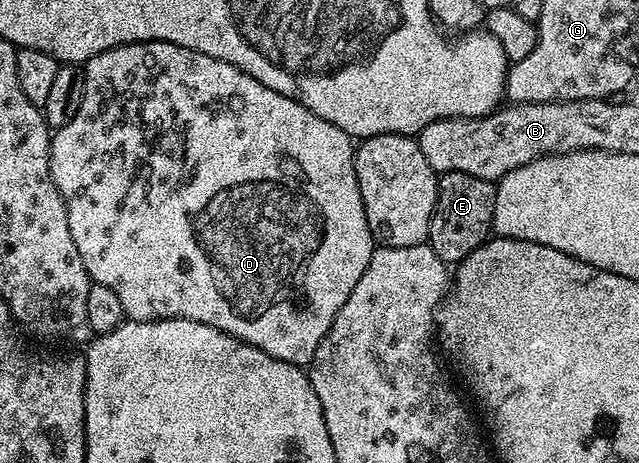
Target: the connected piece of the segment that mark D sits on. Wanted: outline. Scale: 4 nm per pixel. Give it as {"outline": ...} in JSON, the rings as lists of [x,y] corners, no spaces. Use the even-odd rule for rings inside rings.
{"outline":[[[135,42],[102,51],[83,63],[86,93],[74,120],[52,134],[50,170],[52,179],[66,204],[70,236],[78,244],[78,256],[86,264],[89,279],[95,285],[110,288],[122,303],[125,315],[134,322],[157,322],[160,318],[189,318],[231,334],[241,342],[249,342],[291,366],[307,367],[314,352],[334,324],[338,308],[346,304],[354,284],[374,249],[370,224],[366,224],[366,208],[358,188],[354,168],[356,152],[353,139],[342,128],[314,116],[302,104],[266,88],[254,76],[242,72],[226,60],[194,52],[169,42]]]}

